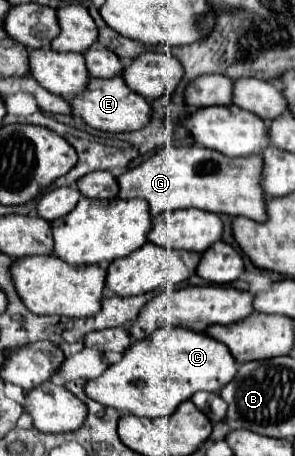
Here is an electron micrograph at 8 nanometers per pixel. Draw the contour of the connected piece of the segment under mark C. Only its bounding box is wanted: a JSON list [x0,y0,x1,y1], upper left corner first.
[84,326,236,418]

